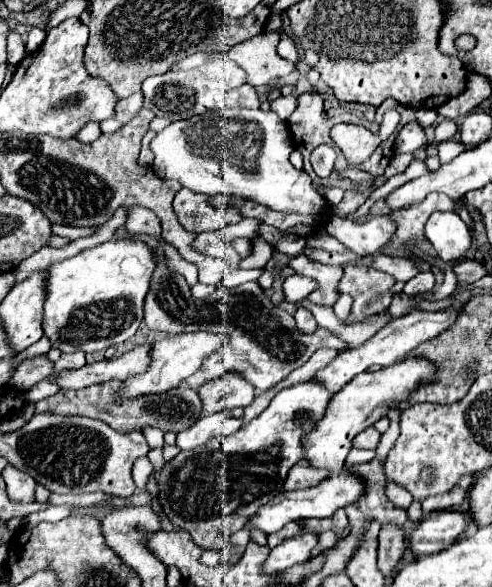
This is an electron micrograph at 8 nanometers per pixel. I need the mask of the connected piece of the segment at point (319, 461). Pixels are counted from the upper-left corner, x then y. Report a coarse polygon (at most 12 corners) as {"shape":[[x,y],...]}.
{"shape":[[432,360],[358,374],[306,438],[310,466],[338,474],[354,436],[434,384]]}

